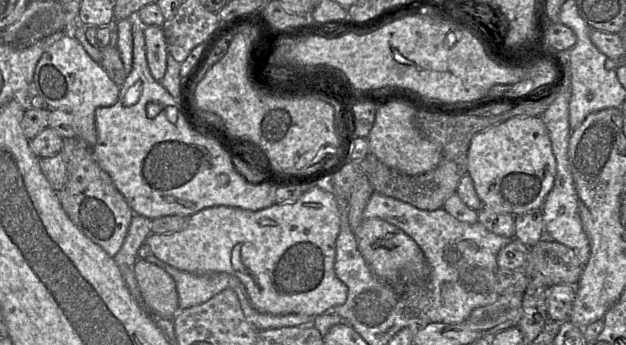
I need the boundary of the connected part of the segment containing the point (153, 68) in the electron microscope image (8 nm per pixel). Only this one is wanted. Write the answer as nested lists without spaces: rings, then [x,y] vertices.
[[[149,25],[144,30],[146,59],[152,77],[160,82],[167,68],[167,45],[161,26]]]

